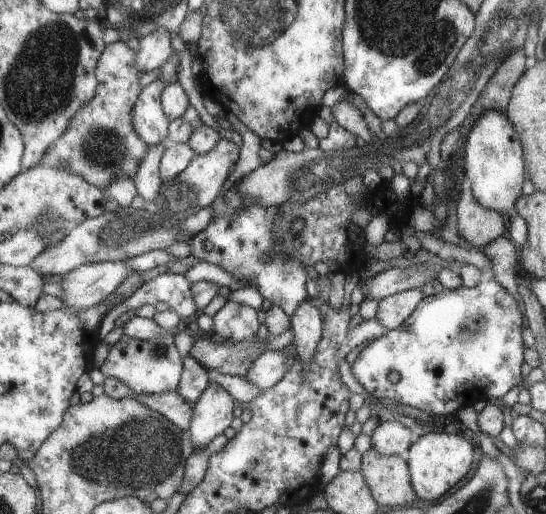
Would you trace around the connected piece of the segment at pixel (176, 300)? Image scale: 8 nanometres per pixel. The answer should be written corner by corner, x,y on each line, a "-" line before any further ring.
162,273
157,277
146,281
135,293
120,302
105,316
100,327
100,338
104,340
110,330
116,326
116,320
120,314
144,306
144,304
156,304
164,301
174,309
182,319
192,316
197,307
194,284
185,274

